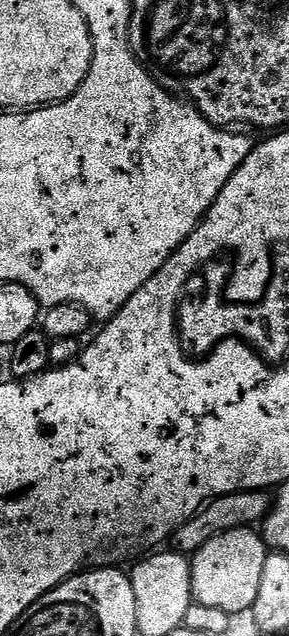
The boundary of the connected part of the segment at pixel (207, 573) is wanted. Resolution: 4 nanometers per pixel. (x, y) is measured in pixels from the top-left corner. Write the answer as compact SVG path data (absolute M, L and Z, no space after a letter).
M237 527L235 531L212 537L208 545L194 552L190 559L193 602L224 609L224 613L231 617L238 617L241 611L249 612L253 608L256 593L260 593L260 576L264 574L268 554L265 538L256 532L249 527Z

